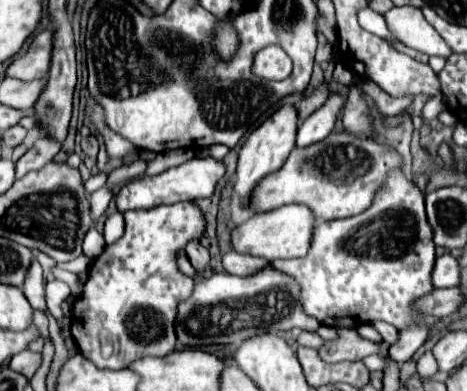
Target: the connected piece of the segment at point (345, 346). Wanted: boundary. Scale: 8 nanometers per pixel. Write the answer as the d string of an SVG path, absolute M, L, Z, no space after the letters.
M336 329L338 337L332 341L324 341L324 345L318 349L318 355L326 363L340 363L340 361L360 361L366 355L376 353L378 345L362 339L356 331L352 329Z

